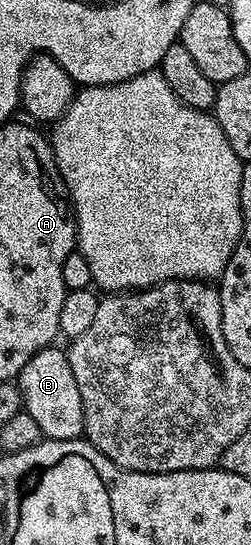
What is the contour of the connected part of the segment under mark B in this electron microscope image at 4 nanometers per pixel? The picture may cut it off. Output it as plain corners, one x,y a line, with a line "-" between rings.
55,344
47,346
32,356
29,364
25,364
25,368
21,368
17,385
23,397
23,408
26,414
33,416
35,423
40,426
44,439
73,440
74,438
83,438
85,416
81,404
81,391
77,388
77,379
73,377
73,368
67,359
67,350
63,348
58,350
57,347
58,345

